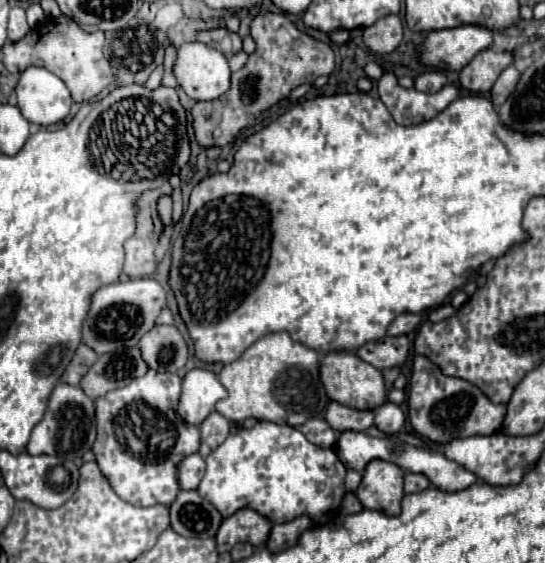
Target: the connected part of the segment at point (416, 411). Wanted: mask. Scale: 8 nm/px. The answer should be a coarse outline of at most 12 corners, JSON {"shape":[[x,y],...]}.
{"shape":[[413,358],[409,420],[441,444],[495,434],[505,406]]}

